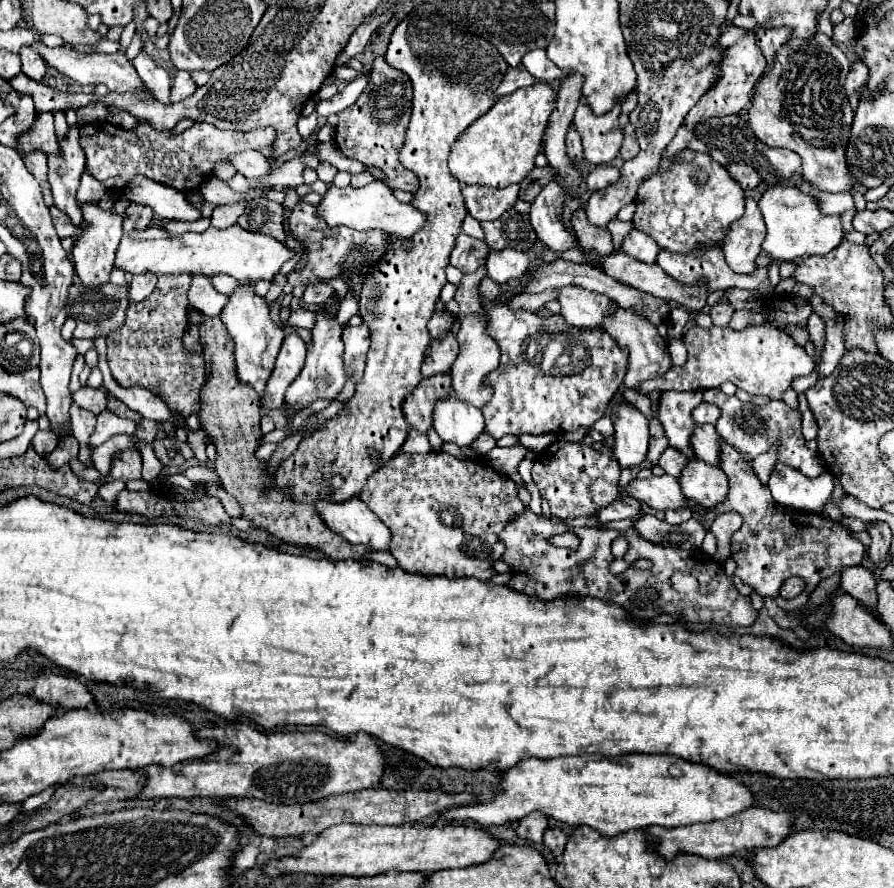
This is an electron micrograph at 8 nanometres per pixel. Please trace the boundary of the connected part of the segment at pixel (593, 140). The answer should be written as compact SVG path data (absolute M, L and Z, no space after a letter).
M581 103L575 113L575 129L583 139L585 159L593 165L611 163L621 149L623 143L623 129L619 127L621 103L617 103L605 115L593 115L587 103Z

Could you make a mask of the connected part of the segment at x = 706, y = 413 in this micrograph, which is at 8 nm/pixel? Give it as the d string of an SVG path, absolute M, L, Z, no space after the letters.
M701 403L699 407L693 409L693 419L695 423L715 423L719 419L719 407L713 403Z

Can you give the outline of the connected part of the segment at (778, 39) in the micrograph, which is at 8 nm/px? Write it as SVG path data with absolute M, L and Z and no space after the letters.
M775 27L775 29L757 29L757 45L763 51L767 61L767 67L763 75L771 70L774 63L775 51L793 35L793 29L789 27Z

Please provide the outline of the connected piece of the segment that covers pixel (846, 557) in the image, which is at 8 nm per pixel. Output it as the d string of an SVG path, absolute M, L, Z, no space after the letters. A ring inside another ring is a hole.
M721 443L719 467L729 479L729 493L725 501L717 505L715 513L721 515L727 511L737 511L743 517L741 529L731 539L731 557L737 563L735 575L757 593L761 593L761 597L773 597L785 611L799 611L807 605L809 594L819 581L831 577L847 565L861 563L865 547L861 541L851 537L849 529L823 515L797 513L775 503L767 487L759 483L751 463L729 443ZM793 575L805 581L805 589L795 599L783 599L779 589Z

